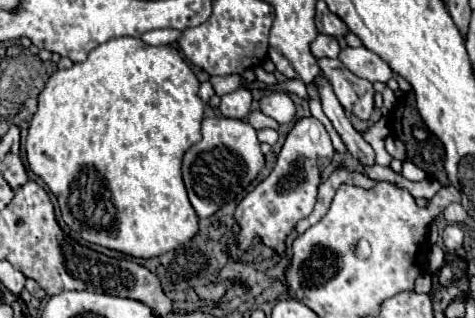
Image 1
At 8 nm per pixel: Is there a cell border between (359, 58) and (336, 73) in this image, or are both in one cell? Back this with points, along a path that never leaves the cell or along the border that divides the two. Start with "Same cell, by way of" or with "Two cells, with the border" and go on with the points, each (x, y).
Two cells, with the border (339, 58), (341, 63), (349, 71), (357, 75), (357, 77), (362, 77), (374, 84)

